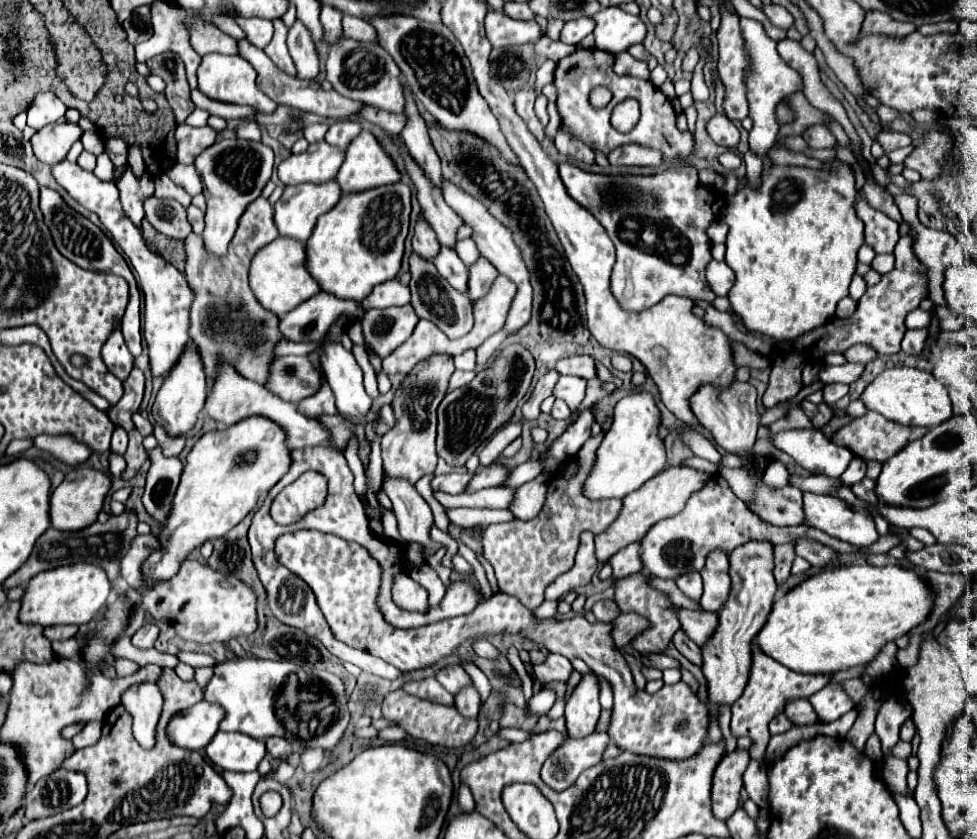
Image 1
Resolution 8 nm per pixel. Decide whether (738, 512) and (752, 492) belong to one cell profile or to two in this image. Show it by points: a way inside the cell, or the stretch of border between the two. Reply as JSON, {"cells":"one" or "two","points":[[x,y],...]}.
{"cells":"two","points":[[719,474],[726,479],[727,484],[730,484],[735,496],[742,499],[760,519],[779,526],[796,526],[803,525],[804,523]]}

